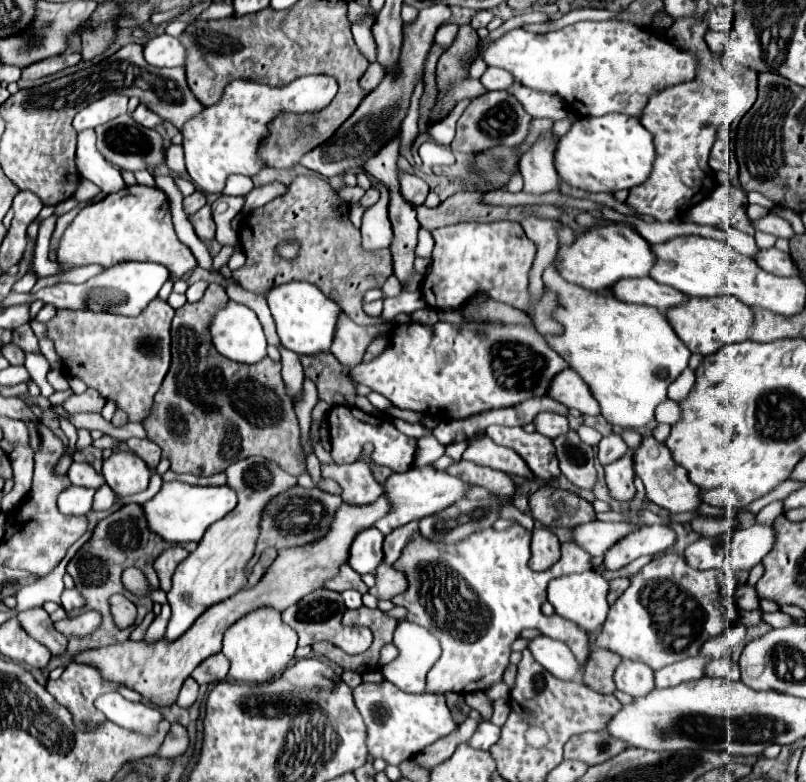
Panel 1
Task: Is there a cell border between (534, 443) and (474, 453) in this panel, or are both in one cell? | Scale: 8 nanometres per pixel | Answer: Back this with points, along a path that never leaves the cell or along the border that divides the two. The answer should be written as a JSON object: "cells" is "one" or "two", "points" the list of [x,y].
{"cells":"two","points":[[487,434],[496,444],[515,450],[522,457],[522,460],[526,462],[527,467],[530,467],[535,476]]}

